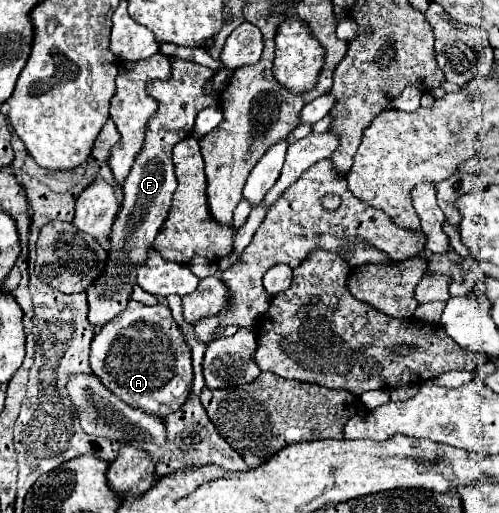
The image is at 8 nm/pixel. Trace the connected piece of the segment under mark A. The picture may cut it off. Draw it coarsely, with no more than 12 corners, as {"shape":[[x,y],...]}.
{"shape":[[165,304],[95,334],[107,390],[151,416],[191,392],[191,348]]}

